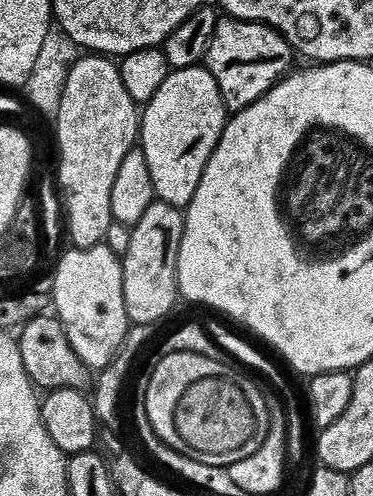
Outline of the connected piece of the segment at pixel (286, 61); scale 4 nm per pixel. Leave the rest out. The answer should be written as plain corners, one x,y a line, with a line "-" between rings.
224,17
221,20
220,24
215,24
212,27
210,49
206,60
206,68
208,67
209,73
212,74
212,79
216,82
216,87
220,93
212,87
165,85
143,108
140,150
146,157
151,180
154,181
154,187
158,193
164,193
164,191
191,193
196,191
198,183
202,179
202,173
207,170
208,161
217,147
217,141
225,131
228,120
226,106
232,113
245,111
247,107
254,105
254,101
258,101
266,93
270,93
270,89
293,70
294,52
292,46
275,29
261,23
251,23
241,19

